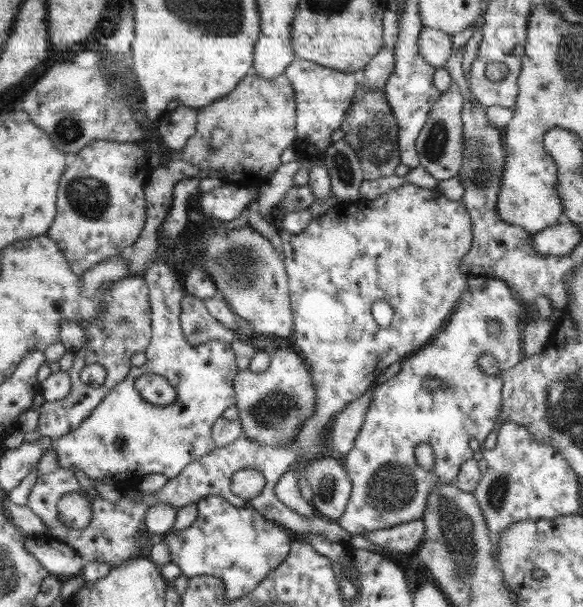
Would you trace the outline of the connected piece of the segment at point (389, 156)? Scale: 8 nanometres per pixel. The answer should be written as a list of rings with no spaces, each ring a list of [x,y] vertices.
[[[357,87],[352,96],[352,104],[346,110],[345,120],[339,129],[344,131],[344,141],[348,142],[358,155],[364,179],[388,178],[396,173],[396,168],[401,162],[398,148],[399,128],[383,90],[362,90]]]

